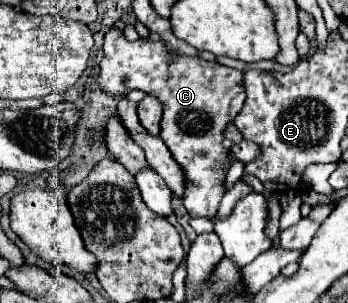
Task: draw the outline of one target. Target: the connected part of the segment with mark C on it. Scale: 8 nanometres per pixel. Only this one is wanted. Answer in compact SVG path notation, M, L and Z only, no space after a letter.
M113 27L105 33L97 83L111 97L139 89L161 101L161 139L185 173L183 205L191 217L213 217L225 193L225 175L229 171L223 159L229 153L223 147L223 131L245 103L243 71L223 67L215 61L203 61L201 57L173 53L161 41L137 39L131 43L121 29Z

